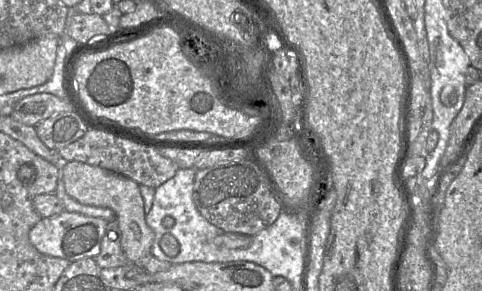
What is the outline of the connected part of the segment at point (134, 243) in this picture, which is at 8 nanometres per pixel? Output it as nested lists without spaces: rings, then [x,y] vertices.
[[[63,161],[62,174],[66,193],[75,201],[82,205],[109,208],[115,212],[121,247],[128,262],[141,265],[143,259],[151,254],[154,232],[146,223],[140,185],[123,175],[78,161]]]

